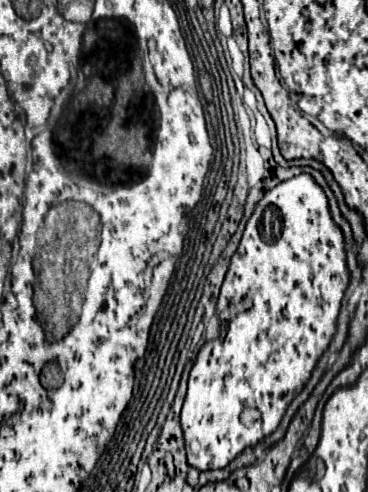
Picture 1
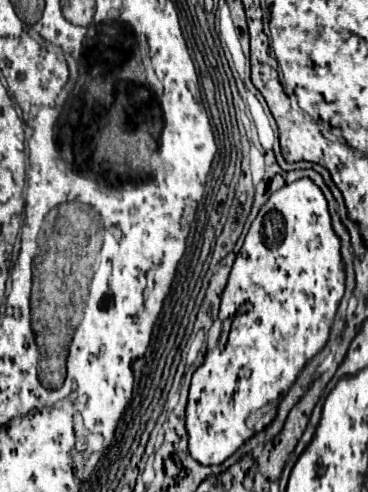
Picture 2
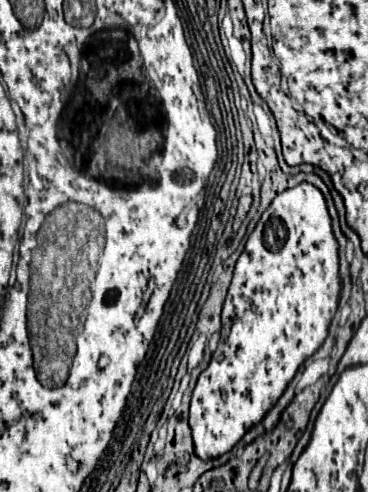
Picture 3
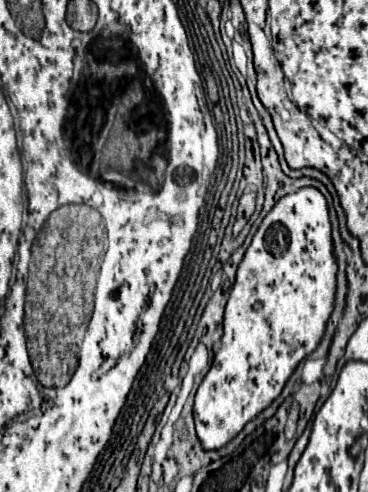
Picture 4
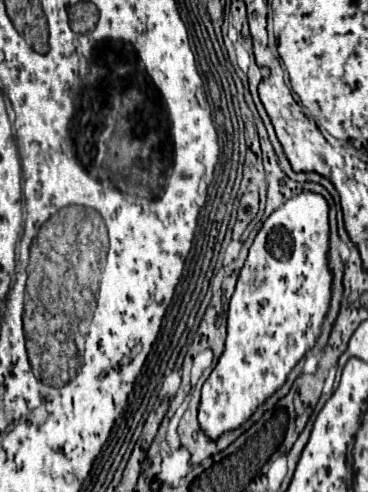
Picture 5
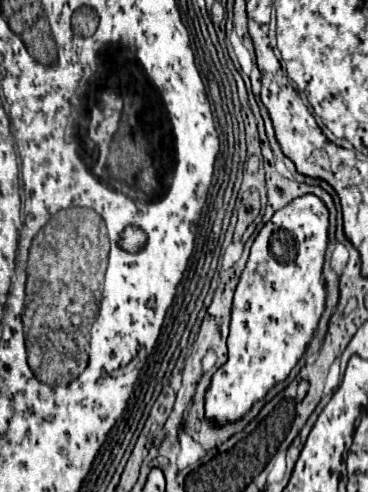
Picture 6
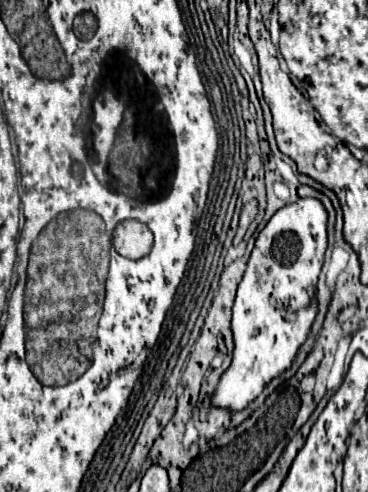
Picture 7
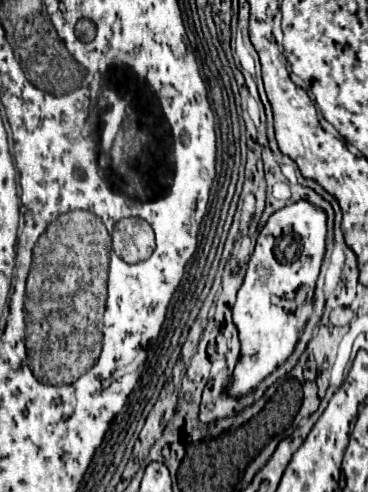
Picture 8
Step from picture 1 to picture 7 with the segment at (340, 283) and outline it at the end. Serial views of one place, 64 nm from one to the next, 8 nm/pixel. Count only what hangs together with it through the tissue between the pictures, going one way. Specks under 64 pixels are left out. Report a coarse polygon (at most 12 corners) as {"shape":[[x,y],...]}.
{"shape":[[300,198],[258,234],[212,406],[240,412],[318,314],[328,212]]}

